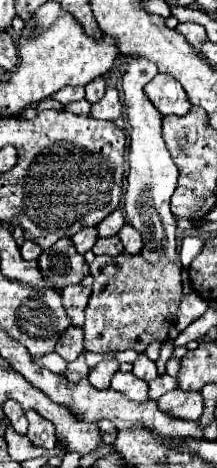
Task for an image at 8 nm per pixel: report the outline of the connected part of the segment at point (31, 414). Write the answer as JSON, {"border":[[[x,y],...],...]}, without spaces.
{"border":[[[26,411],[26,417],[30,421],[28,427],[28,439],[44,449],[54,449],[56,447],[56,435],[54,435],[54,425],[40,417],[36,411]]]}

